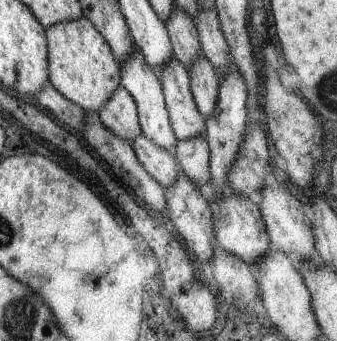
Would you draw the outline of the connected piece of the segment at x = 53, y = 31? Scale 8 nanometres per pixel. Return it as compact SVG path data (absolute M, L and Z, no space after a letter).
M79 16L45 29L49 83L84 112L97 112L120 86L119 65L89 18Z

